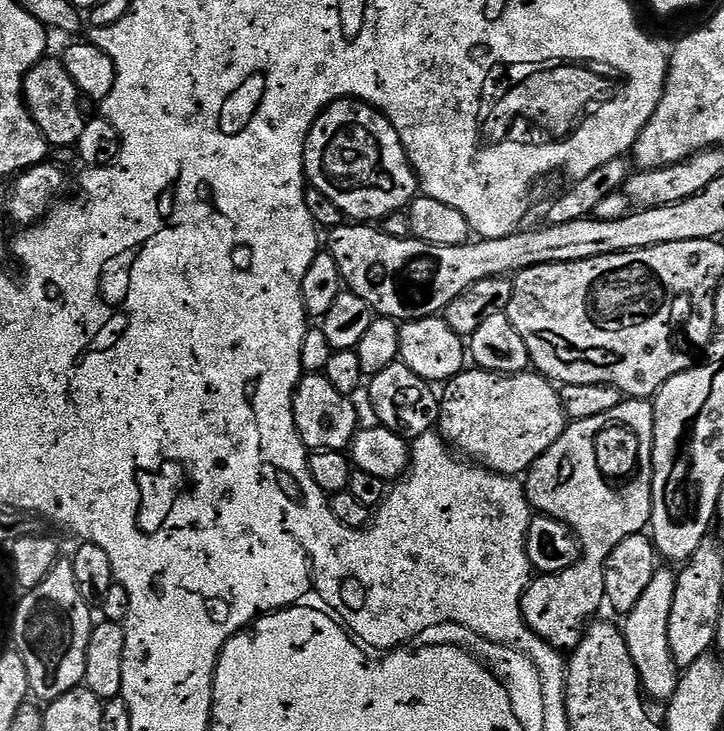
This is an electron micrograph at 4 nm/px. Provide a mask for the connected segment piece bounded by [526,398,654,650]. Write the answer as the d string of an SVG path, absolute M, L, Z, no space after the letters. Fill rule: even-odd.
M624 398L606 414L571 421L558 442L540 455L526 473L528 502L533 509L570 526L580 539L580 561L566 570L545 575L540 584L545 601L534 601L526 612L533 625L548 627L539 629L538 635L552 648L571 650L579 646L582 629L606 604L606 558L610 558L622 538L641 535L651 525L653 438L653 401Z

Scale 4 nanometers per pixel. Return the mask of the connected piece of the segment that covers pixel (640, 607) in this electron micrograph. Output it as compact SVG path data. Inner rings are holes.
M657 567L654 578L650 578L650 586L642 593L642 598L624 617L622 631L624 641L630 650L630 658L636 667L641 689L649 697L667 702L672 699L674 690L680 681L680 672L676 667L670 650L670 610L674 606L674 590L677 573L671 567Z

